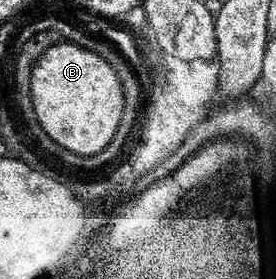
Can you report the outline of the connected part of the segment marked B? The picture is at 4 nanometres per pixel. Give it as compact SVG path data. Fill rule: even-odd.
M67 42L54 43L34 64L31 98L48 137L78 155L104 150L112 142L116 126L120 126L120 114L124 114L122 83L109 59L90 48Z

